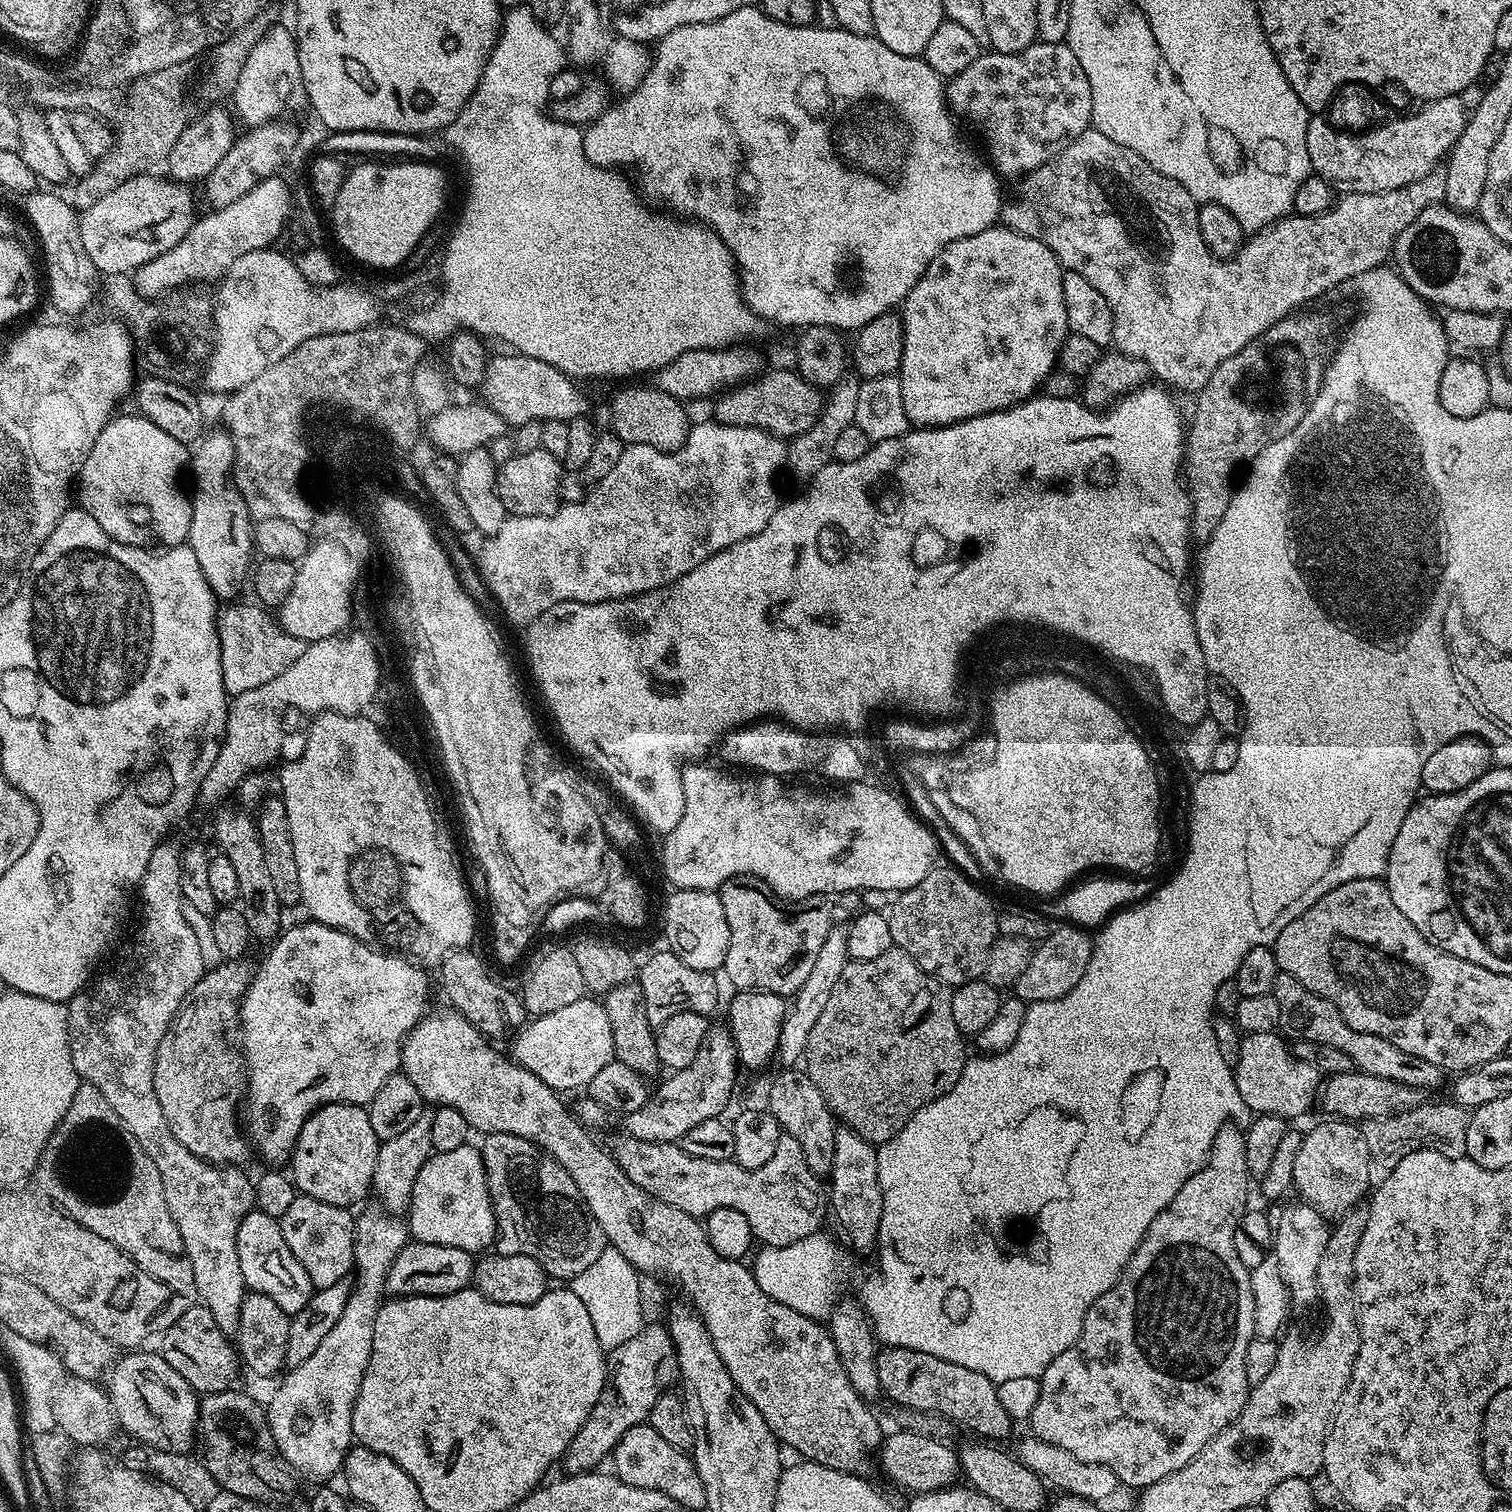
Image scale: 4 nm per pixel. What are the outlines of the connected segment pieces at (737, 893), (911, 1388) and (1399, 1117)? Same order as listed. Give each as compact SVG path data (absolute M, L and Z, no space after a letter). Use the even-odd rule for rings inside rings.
M737 878L720 885L718 895L726 926L730 928L730 946L722 969L733 989L769 992L785 998L795 997L806 982L826 934L834 926L833 907L823 895L787 901L771 891L763 880Z
M888 1346L877 1351L876 1369L878 1370L878 1382L880 1391L886 1397L889 1396L896 1404L904 1408L913 1408L916 1412L929 1412L932 1416L945 1416L948 1420L957 1420L964 1428L977 1432L980 1437L988 1442L1000 1440L1012 1432L1012 1416L1008 1413L1006 1405L1000 1401L1000 1392L997 1381L986 1378L978 1370L970 1370L966 1366L958 1366L946 1358L938 1358L934 1354L926 1354L922 1350L910 1350L899 1346Z
M1425 1102L1417 1108L1407 1108L1405 1112L1398 1112L1394 1116L1380 1116L1376 1120L1365 1120L1362 1124L1364 1141L1368 1153L1372 1156L1373 1165L1391 1170L1406 1158L1406 1154L1414 1154L1423 1148L1432 1148L1446 1158L1462 1160L1467 1157L1466 1130L1468 1129L1469 1109L1461 1104L1431 1104Z

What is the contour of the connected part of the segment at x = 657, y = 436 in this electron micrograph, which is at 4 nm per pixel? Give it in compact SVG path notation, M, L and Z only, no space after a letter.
M632 384L613 394L610 428L625 445L641 444L654 446L659 452L677 452L686 442L690 427L688 412L684 408L687 407L681 401L670 398L670 394L654 386L643 388L640 384Z

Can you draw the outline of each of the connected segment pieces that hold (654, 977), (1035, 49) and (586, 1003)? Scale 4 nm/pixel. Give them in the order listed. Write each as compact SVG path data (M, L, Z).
M670 950L663 951L654 953L638 968L638 983L642 986L642 994L646 994L646 1018L650 1018L653 1026L659 1026L666 1022L666 1018L674 1018L674 1014L712 1014L720 1000L720 988L715 980L717 977L711 972L694 970L692 966L686 966Z
M1033 42L1029 48L1021 52L998 52L992 50L989 53L989 56L988 53L980 55L973 64L966 66L966 70L962 70L962 74L953 76L947 81L946 99L949 109L957 117L965 116L980 131L980 136L984 139L984 144L988 147L989 154L992 155L993 162L991 161L991 163L994 165L995 171L1000 174L1005 172L1008 176L1020 178L1034 171L1038 166L1042 166L1047 160L1053 160L1064 149L1065 144L1074 142L1074 138L1078 138L1078 134L1082 134L1090 127L1092 124L1092 91L1090 90L1090 82L1086 78L1086 70L1082 70L1078 58L1074 58L1074 54L1068 48L1067 43L1045 44L1043 42Z
M581 998L578 1002L570 1002L570 1006L562 1006L562 1010L554 1010L554 1014L535 1017L531 1023L515 1033L514 1039L516 1041L512 1044L512 1052L510 1051L511 1059L523 1064L542 1082L546 1082L546 1086L557 1090L583 1089L594 1078L594 1074L598 1074L598 1070L602 1070L602 1066L606 1066L616 1055L610 1018L606 1018L604 1005L596 998Z

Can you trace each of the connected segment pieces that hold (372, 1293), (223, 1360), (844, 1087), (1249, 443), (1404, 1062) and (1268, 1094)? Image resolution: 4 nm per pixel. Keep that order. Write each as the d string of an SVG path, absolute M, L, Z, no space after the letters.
M383 1210L375 1211L364 1212L361 1216L355 1217L354 1287L346 1302L346 1308L342 1310L342 1316L338 1318L338 1322L334 1322L334 1330L330 1330L330 1334L326 1334L326 1338L322 1338L318 1350L314 1350L314 1354L310 1354L310 1358L306 1358L306 1362L291 1369L279 1381L281 1384L277 1386L272 1401L267 1401L266 1404L268 1431L271 1443L276 1443L274 1445L275 1451L284 1455L286 1462L292 1465L293 1471L297 1475L302 1474L314 1481L314 1484L325 1483L329 1481L326 1479L335 1473L337 1475L343 1469L344 1457L353 1447L352 1405L356 1403L364 1372L368 1369L370 1362L372 1339L374 1338L374 1318L379 1314L381 1303L386 1296L384 1291L386 1274L390 1270L394 1258L398 1258L398 1254L410 1240L410 1229L399 1215L389 1214Z
M197 1302L185 1309L159 1340L158 1351L161 1356L189 1383L195 1393L226 1392L233 1387L236 1364L238 1368L233 1341L229 1333L221 1330L218 1322L214 1322L214 1314L210 1314L205 1304Z
M890 950L873 960L849 959L838 978L822 1015L814 1022L806 1042L803 1071L822 1090L828 1109L843 1127L854 1130L866 1142L885 1144L930 1102L946 1094L958 1082L966 1063L966 1037L954 1022L953 989L926 974L906 953Z
M1215 372L1203 390L1196 394L1195 400L1194 416L1185 437L1186 476L1192 502L1189 529L1195 541L1206 542L1217 529L1232 499L1234 474L1240 466L1252 463L1264 449L1256 444L1256 428L1264 428L1266 414L1262 408L1253 413L1249 413L1248 408L1240 408L1240 404L1236 404L1240 396L1220 396L1220 392L1216 392Z
M1280 972L1274 978L1272 991L1274 1002L1278 1002L1279 1031L1289 1041L1305 1040L1334 1046L1346 1054L1349 1065L1357 1072L1365 1072L1374 1078L1386 1078L1394 1082L1402 1082L1406 1086L1414 1086L1421 1090L1436 1088L1446 1079L1445 1073L1434 1062L1426 1062L1424 1058L1414 1058L1414 1054L1406 1054L1406 1050L1398 1050L1386 1038L1378 1038L1378 1034L1370 1034L1362 1030L1354 1030L1342 1014L1338 1014L1338 1006L1302 986L1294 974Z
M1276 1032L1247 1034L1241 1039L1234 1079L1249 1113L1262 1116L1300 1116L1311 1104L1317 1103L1322 1087L1321 1071L1310 1062L1300 1061L1285 1037Z

